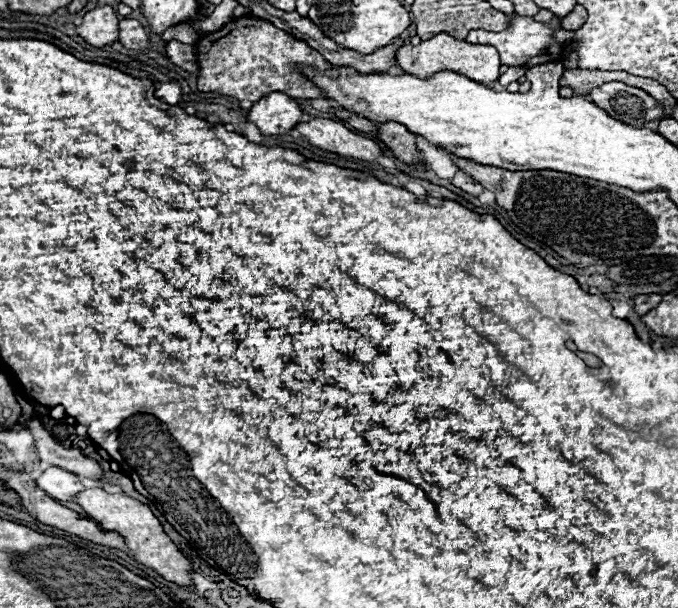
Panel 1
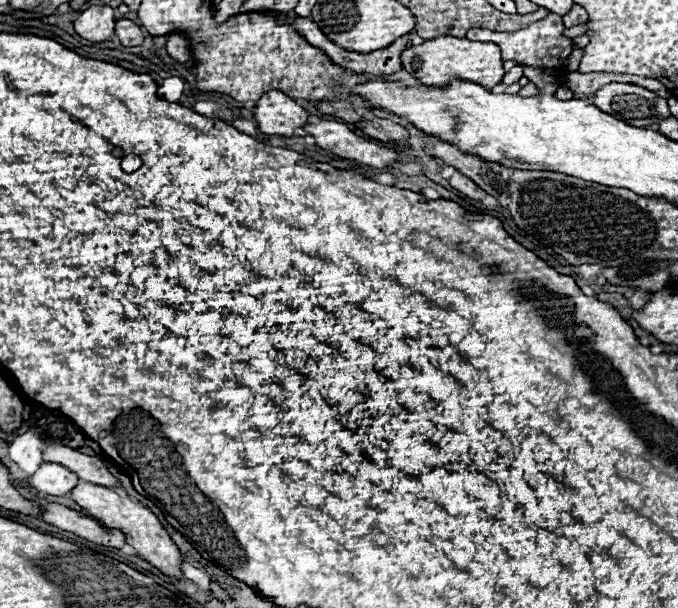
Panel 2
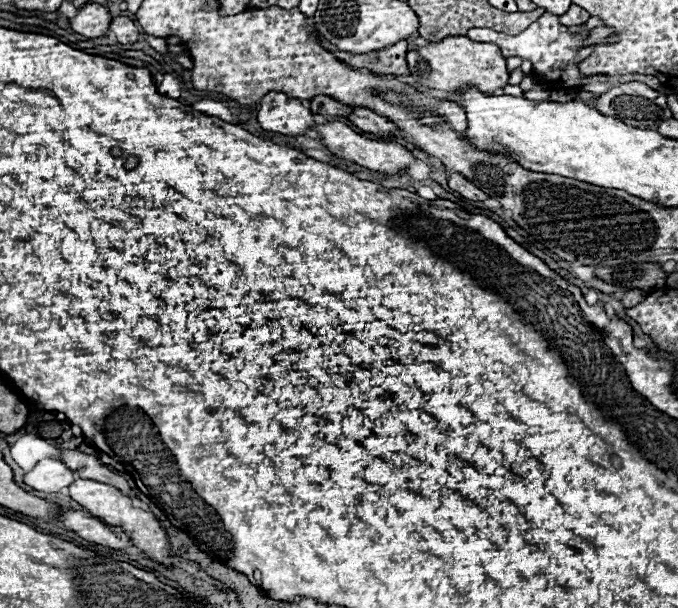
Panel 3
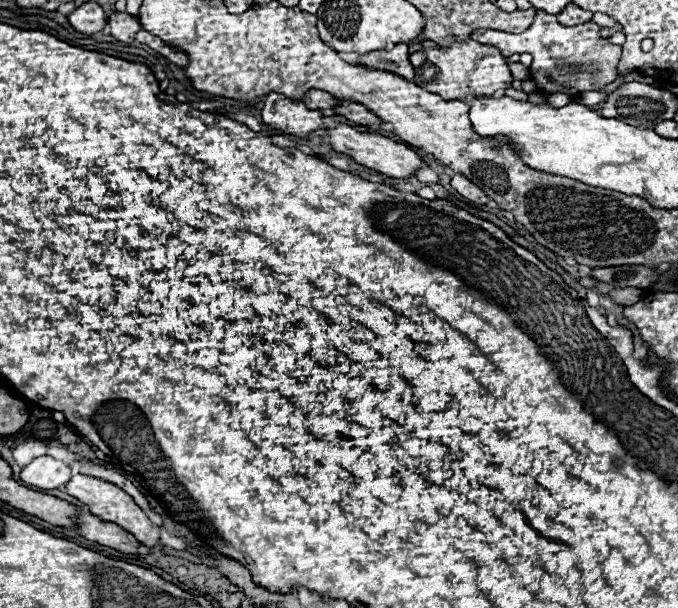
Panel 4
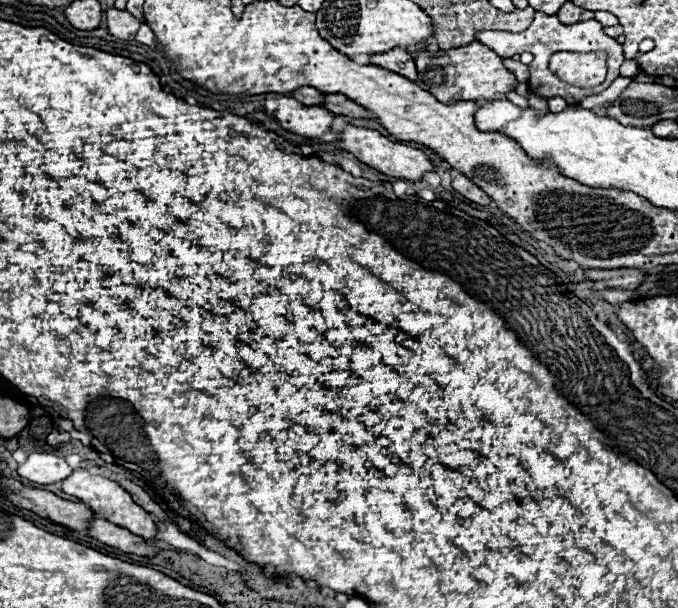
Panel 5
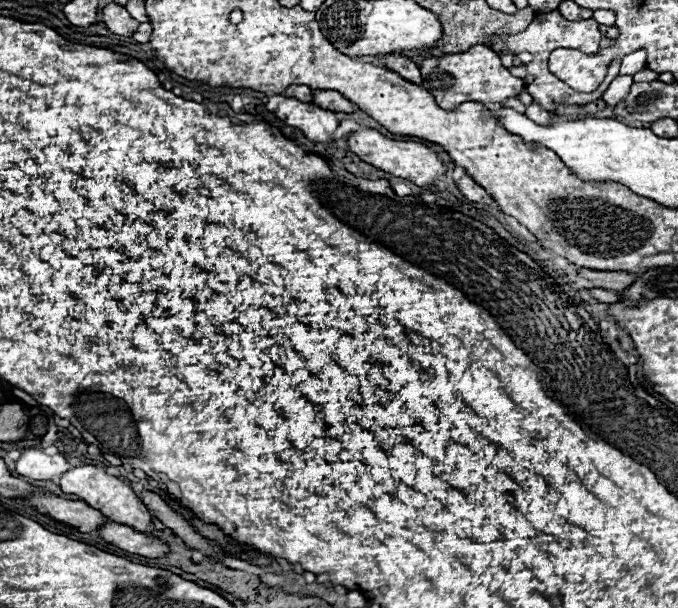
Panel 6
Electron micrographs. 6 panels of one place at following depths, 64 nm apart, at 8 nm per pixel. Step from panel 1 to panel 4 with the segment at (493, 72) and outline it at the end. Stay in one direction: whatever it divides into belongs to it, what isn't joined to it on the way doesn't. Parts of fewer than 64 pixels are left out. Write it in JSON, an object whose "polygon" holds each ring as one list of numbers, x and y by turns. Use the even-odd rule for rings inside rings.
{"polygon":[[474,40,454,42,448,48,424,48,420,52,410,54,410,62,414,66,414,82,428,92,438,94,442,100,462,100,462,98,480,98,494,96,500,90,512,86,512,74,506,64,506,58,494,46,486,46]]}

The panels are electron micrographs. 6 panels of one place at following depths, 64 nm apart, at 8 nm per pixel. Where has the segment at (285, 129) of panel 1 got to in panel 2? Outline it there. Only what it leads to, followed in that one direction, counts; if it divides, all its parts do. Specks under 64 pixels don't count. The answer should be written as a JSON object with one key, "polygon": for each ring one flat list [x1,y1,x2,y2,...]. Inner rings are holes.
{"polygon":[[270,90,258,100,254,118,264,134,278,136,294,136,296,128,308,124,308,112,280,90]]}

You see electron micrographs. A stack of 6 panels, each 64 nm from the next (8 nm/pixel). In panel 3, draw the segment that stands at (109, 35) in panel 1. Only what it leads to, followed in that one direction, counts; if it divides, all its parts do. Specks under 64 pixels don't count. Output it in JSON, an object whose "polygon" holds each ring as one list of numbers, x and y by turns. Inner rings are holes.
{"polygon":[[86,4,78,10,78,14,70,20,72,30,86,36,86,38,98,38,108,32,110,26,110,12,100,4]]}

